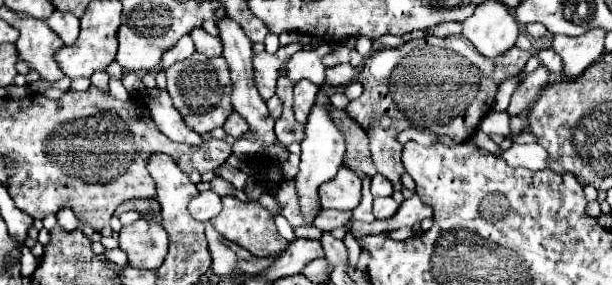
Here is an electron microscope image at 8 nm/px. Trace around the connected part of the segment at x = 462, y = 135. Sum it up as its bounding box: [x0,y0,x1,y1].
[346,37,530,191]

